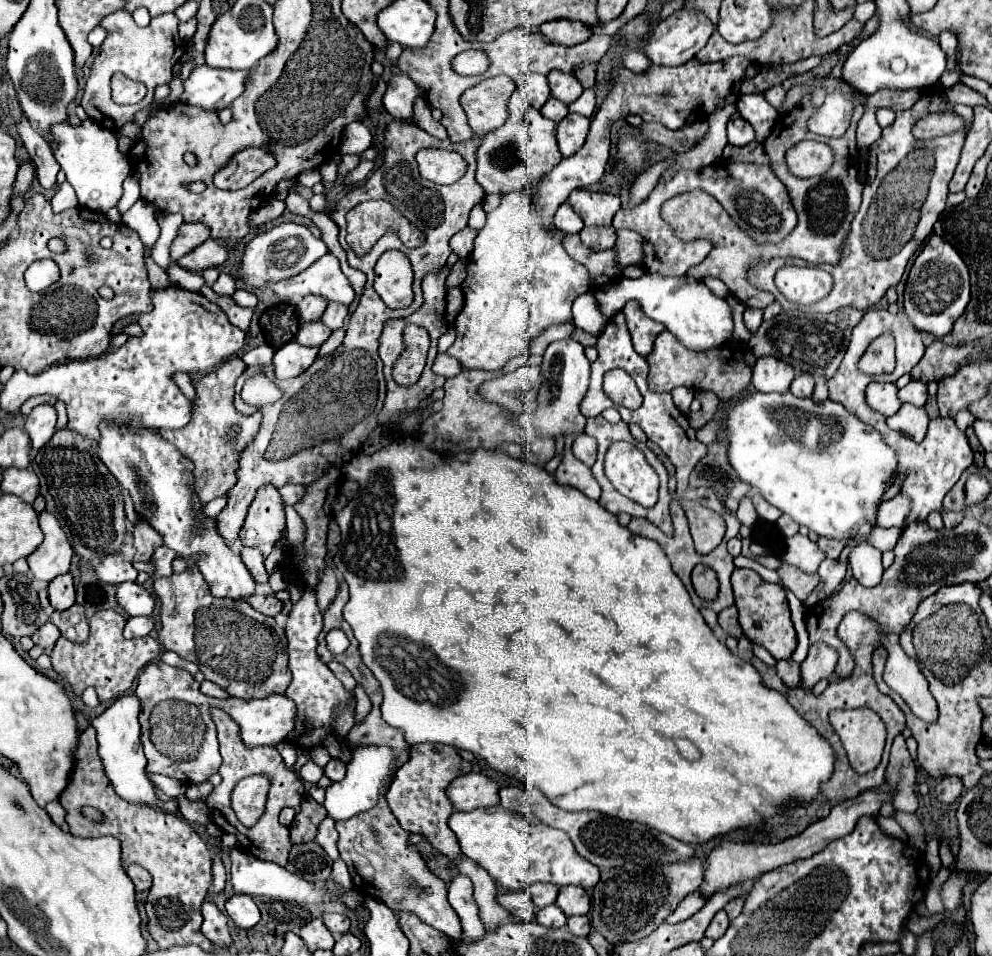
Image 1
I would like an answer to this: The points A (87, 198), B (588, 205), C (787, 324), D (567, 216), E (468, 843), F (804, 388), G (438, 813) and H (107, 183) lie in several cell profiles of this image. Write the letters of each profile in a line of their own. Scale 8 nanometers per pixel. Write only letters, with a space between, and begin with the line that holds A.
A H
B
C
D
E
F
G

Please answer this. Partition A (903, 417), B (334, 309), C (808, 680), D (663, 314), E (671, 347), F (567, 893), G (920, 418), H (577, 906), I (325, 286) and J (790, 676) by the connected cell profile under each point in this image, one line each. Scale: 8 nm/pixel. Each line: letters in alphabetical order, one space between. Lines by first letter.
A G
B
C
D
E
F H
I
J

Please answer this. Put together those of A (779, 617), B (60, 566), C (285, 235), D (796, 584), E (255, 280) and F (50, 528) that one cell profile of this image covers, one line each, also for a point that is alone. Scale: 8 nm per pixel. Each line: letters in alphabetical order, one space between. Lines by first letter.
A
B F
C E
D

